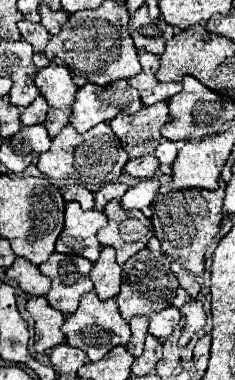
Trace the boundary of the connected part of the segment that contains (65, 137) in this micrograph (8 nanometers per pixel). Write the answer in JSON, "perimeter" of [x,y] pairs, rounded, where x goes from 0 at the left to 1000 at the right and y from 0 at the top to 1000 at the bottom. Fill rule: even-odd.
{"perimeter":[[[413,326],[379,347],[336,353],[311,332],[277,332],[234,363],[200,400],[166,405],[157,442],[174,458],[226,474],[319,474],[319,484],[387,489],[387,484],[455,484],[489,479],[523,458],[523,437],[540,432],[549,405],[515,389],[515,374],[481,353],[455,326]]]}

